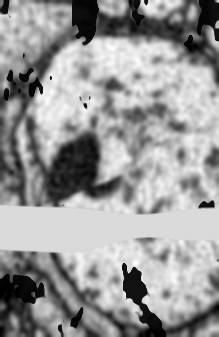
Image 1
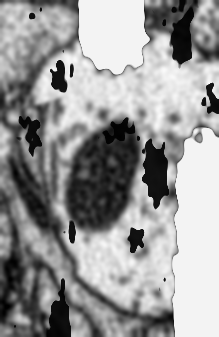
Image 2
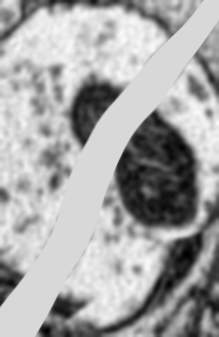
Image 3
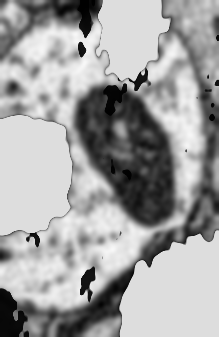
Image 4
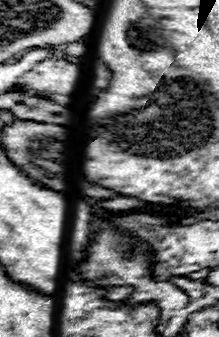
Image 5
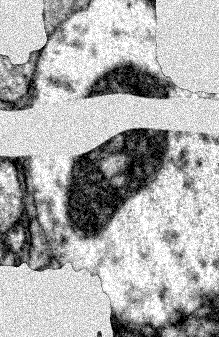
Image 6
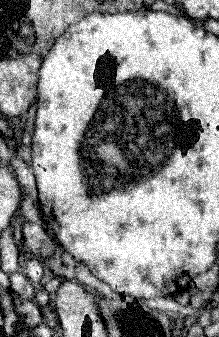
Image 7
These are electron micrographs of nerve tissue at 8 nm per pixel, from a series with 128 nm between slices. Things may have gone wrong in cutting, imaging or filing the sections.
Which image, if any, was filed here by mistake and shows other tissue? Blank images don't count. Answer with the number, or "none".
5

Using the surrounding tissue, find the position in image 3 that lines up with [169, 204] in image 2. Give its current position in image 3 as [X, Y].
[56, 181]

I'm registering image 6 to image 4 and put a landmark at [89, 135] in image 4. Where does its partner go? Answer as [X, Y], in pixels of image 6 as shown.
[144, 153]

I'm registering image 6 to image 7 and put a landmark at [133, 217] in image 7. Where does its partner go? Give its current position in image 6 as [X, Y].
[133, 232]

